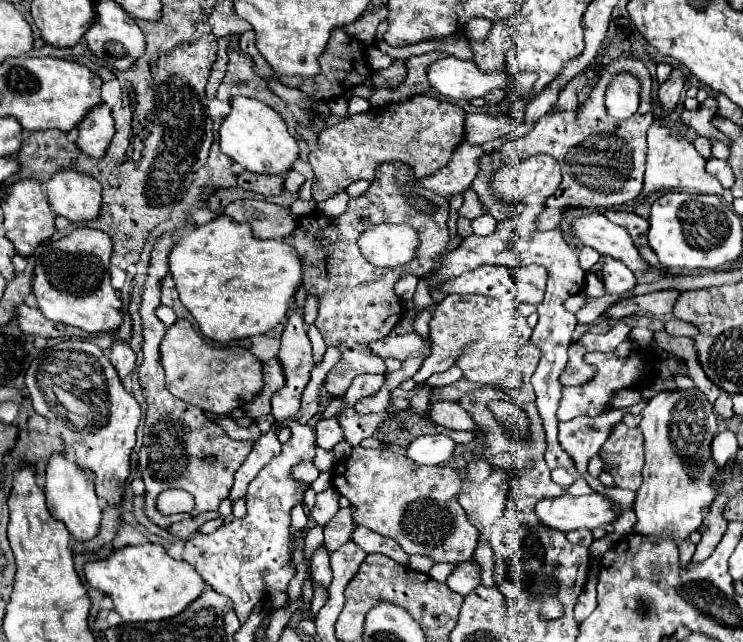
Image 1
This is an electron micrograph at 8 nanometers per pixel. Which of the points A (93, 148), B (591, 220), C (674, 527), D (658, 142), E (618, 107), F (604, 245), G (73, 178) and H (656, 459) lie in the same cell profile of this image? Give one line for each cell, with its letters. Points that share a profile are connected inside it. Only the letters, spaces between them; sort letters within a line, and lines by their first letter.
A
B F
C H
D
E
G

